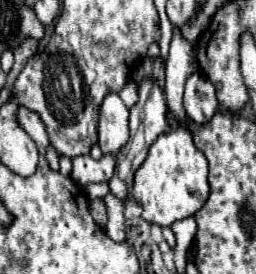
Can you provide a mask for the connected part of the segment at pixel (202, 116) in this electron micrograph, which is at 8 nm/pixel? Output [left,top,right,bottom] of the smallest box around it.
[183,72,219,126]

